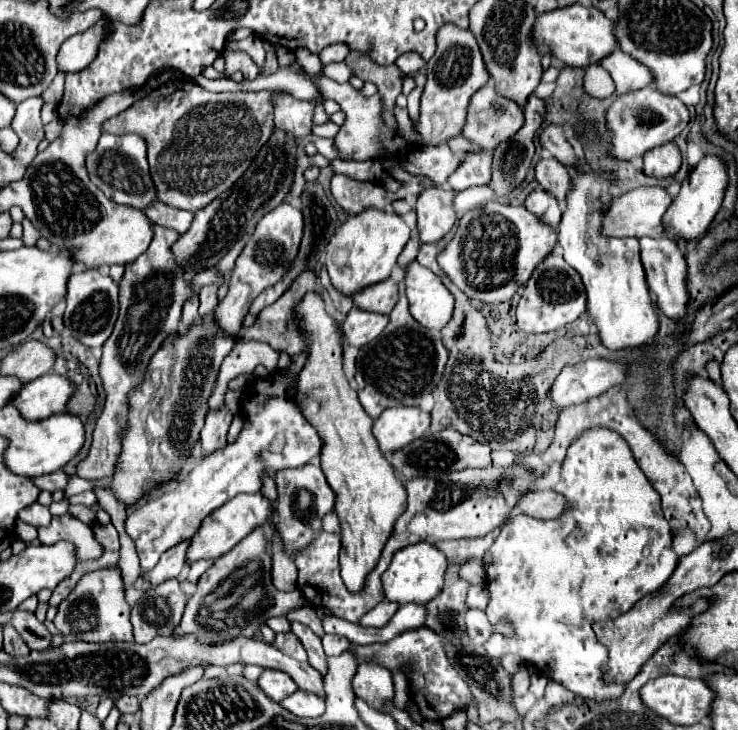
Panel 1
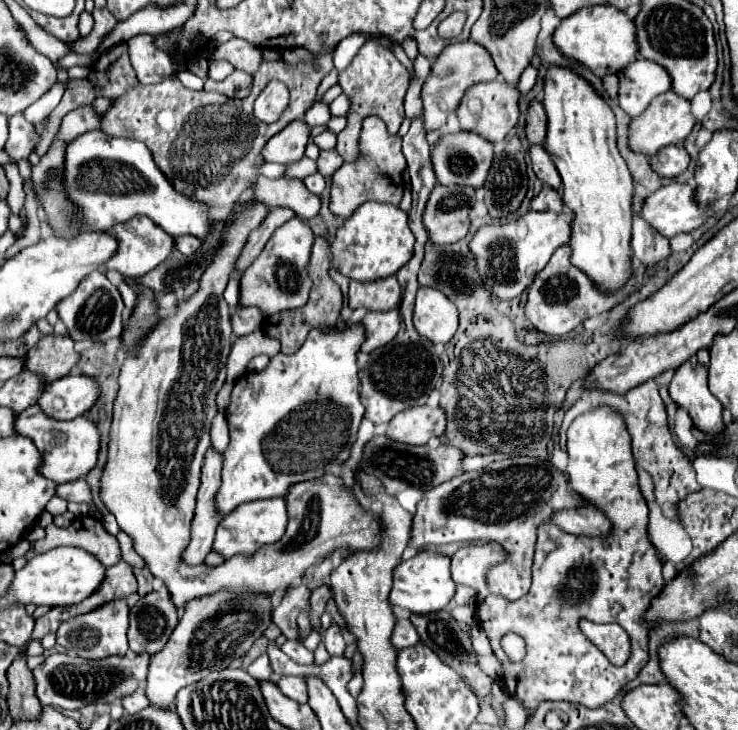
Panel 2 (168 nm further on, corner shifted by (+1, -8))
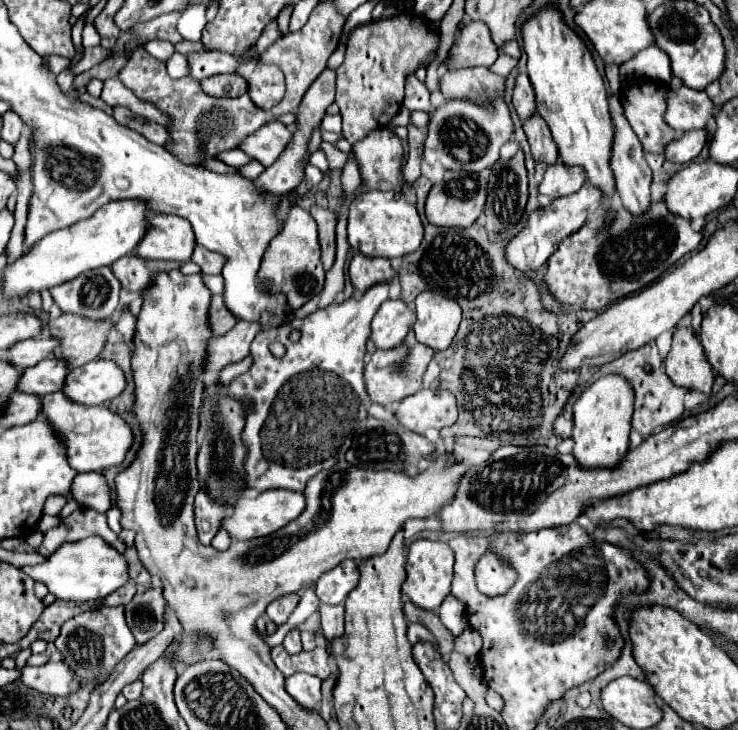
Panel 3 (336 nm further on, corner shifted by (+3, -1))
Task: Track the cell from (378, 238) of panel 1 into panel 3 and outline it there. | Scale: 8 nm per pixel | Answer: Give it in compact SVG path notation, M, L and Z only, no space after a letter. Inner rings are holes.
M359 192L349 206L349 244L355 252L361 252L369 258L397 258L419 248L423 238L423 224L417 214L417 208L409 204L403 194L397 192Z

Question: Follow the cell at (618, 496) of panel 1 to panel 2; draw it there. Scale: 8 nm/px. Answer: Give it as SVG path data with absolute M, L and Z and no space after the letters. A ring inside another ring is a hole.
M607 407L579 415L567 431L567 451L569 485L591 507L613 513L613 531L609 535L581 537L565 533L553 523L539 525L533 559L533 591L517 601L491 595L485 583L481 583L485 569L491 569L491 565L497 565L505 557L505 551L497 543L465 545L451 557L453 581L477 591L479 621L481 627L485 625L495 657L503 663L505 691L521 699L529 713L545 699L581 703L591 709L611 703L649 661L647 631L641 619L651 599L663 589L663 561L649 539L649 507L639 487L623 419ZM581 619L619 623L631 635L629 663L625 667L611 665L581 633ZM505 633L517 633L525 639L527 655L523 661L509 663L499 643Z

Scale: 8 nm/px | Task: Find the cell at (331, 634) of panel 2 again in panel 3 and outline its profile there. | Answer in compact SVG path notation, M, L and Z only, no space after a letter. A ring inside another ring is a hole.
M323 604L319 608L321 614L321 628L327 640L343 636L343 626L345 626L345 612L343 606L327 606Z

